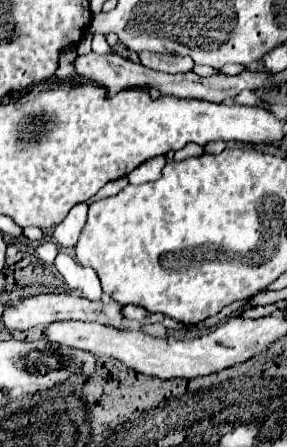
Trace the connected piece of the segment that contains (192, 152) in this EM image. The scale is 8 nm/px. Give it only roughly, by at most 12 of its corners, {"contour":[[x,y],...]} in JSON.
{"contour":[[189,143],[176,151],[173,157],[180,162],[204,153],[204,148]]}

